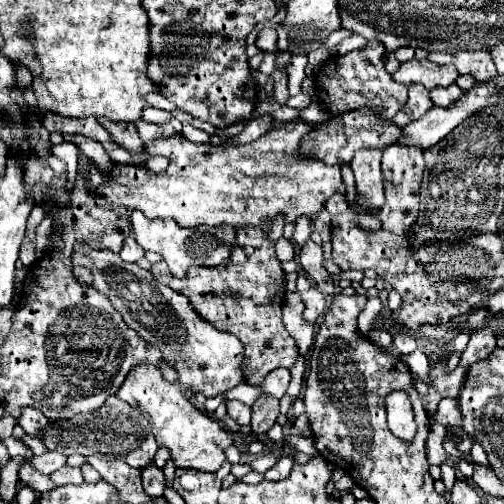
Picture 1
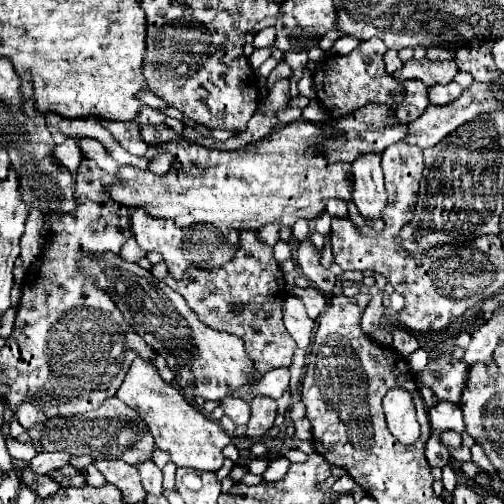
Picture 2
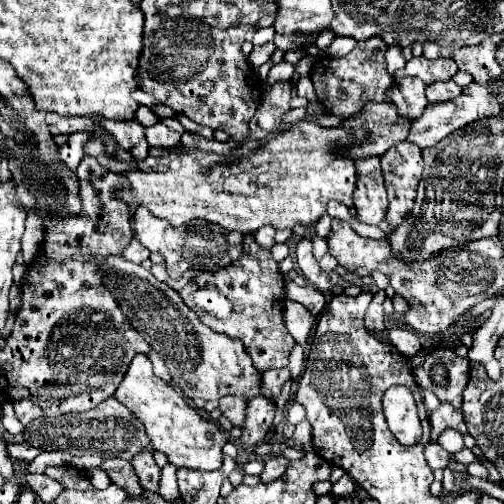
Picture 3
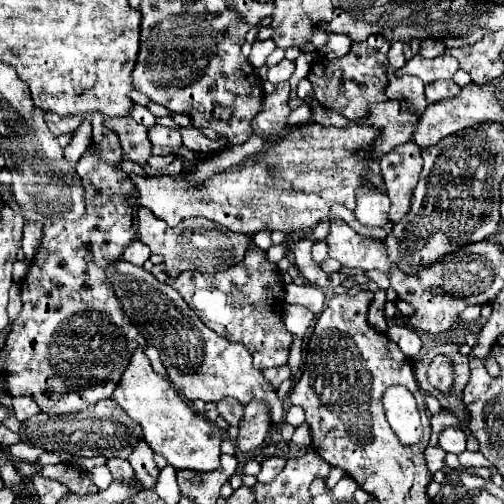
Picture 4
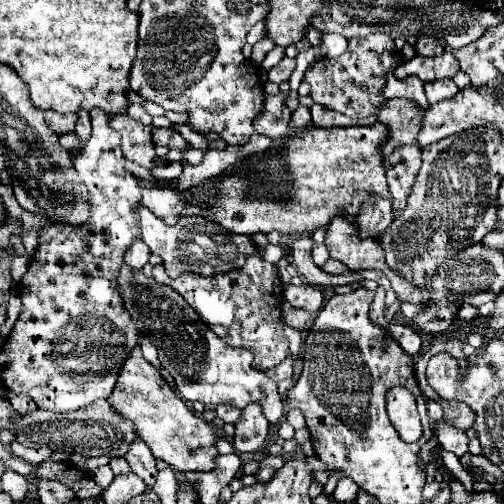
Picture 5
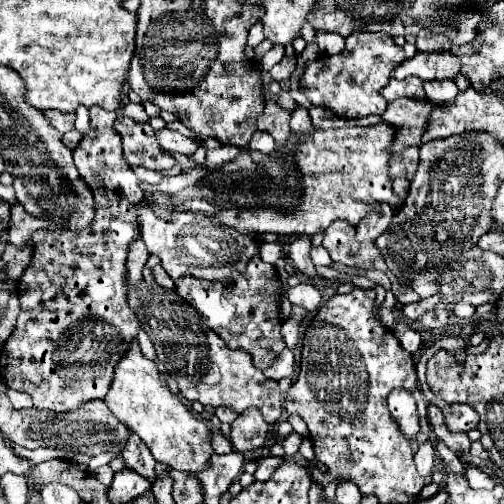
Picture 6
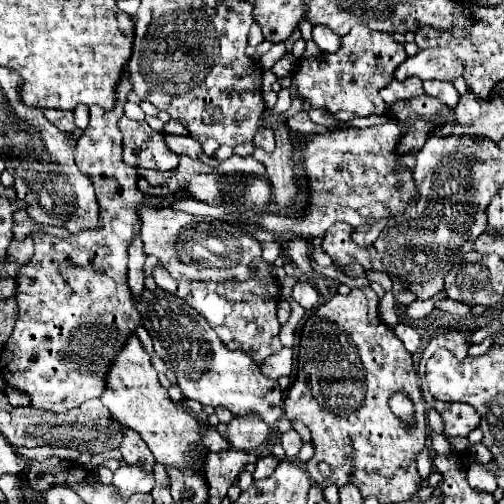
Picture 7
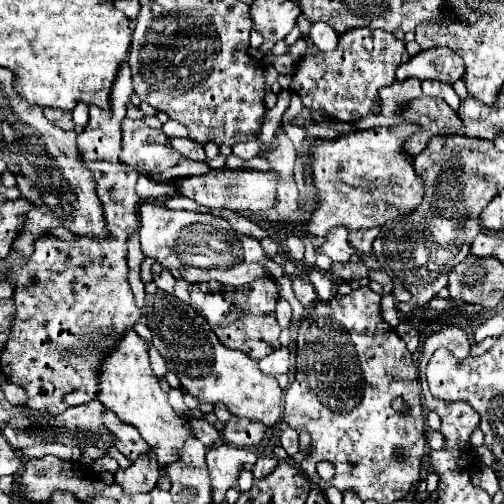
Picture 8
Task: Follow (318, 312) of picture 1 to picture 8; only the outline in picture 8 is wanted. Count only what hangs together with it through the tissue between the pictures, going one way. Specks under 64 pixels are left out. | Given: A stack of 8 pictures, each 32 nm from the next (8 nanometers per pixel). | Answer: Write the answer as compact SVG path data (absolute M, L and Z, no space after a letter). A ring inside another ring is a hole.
M296 276L296 278L292 278L292 280L294 280L294 294L296 294L296 298L300 300L300 304L302 304L304 308L312 308L312 306L316 304L316 300L318 300L318 294L316 294L314 286L312 286L308 280L300 278L300 276Z

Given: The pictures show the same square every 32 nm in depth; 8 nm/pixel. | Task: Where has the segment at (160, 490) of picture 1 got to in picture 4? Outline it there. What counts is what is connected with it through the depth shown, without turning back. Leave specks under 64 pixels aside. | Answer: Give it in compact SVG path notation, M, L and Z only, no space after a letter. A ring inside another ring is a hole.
M140 442L140 444L134 448L134 452L132 452L132 456L128 458L128 462L132 464L138 482L140 482L144 488L154 490L160 470L158 470L158 466L156 466L156 462L154 462L154 452L148 448L148 444Z

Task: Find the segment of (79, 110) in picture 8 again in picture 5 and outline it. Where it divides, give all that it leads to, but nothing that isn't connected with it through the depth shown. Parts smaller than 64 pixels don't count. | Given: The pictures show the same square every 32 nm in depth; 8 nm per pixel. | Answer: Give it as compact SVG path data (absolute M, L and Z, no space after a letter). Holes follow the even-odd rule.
M78 112L78 124L76 124L74 134L84 136L84 138L90 136L90 116L88 116L88 112Z

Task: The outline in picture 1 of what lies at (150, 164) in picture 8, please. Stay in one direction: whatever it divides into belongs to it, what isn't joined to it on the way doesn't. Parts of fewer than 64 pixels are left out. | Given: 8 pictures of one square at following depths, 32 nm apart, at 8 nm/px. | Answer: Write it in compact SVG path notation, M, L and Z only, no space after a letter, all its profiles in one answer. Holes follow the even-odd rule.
M98 120L108 134L112 136L112 140L116 144L120 144L122 148L126 148L130 154L140 154L144 142L138 136L138 130L134 124L120 124L120 122L112 122L112 120Z

